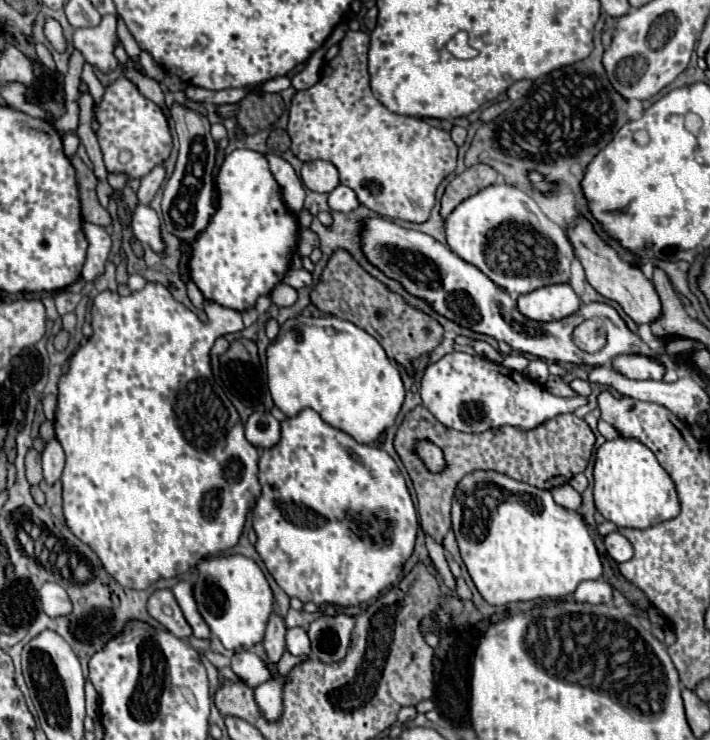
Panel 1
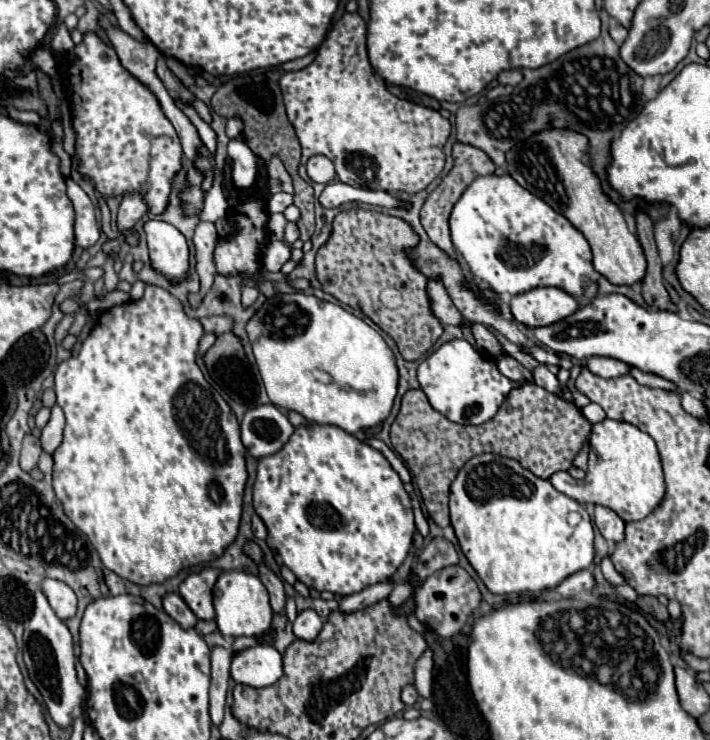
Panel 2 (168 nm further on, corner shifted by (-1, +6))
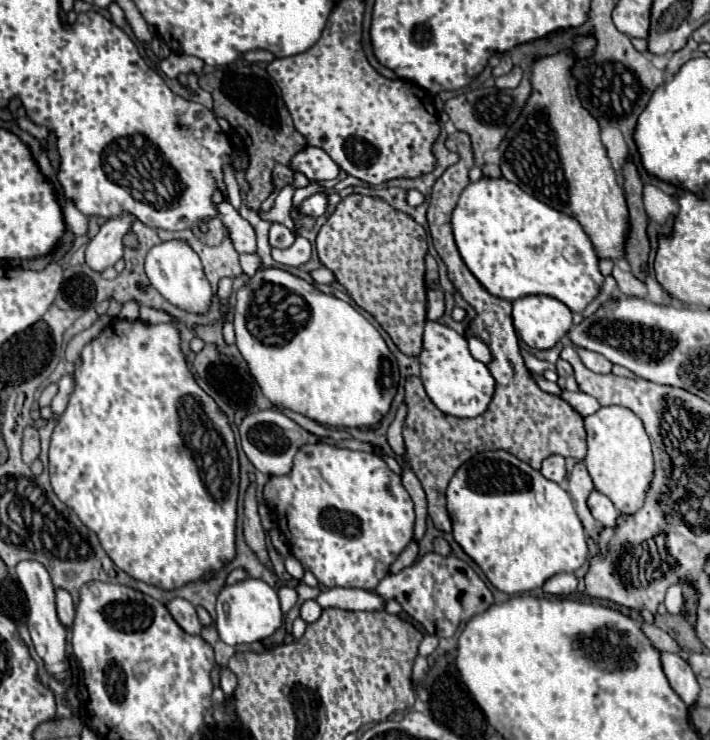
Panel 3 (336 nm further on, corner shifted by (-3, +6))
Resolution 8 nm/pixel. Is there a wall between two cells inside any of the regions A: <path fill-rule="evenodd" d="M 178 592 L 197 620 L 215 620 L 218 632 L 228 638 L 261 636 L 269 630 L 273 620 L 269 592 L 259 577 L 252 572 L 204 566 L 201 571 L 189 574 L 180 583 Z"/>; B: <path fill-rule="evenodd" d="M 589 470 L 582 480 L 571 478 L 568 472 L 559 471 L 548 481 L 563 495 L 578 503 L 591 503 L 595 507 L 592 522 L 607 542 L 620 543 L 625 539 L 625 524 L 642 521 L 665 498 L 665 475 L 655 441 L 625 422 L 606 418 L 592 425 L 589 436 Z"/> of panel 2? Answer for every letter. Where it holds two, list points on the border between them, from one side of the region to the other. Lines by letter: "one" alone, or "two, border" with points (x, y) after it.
A: two, border (222, 570), (211, 589), (214, 619)
B: two, border (595, 505), (607, 506), (625, 523)

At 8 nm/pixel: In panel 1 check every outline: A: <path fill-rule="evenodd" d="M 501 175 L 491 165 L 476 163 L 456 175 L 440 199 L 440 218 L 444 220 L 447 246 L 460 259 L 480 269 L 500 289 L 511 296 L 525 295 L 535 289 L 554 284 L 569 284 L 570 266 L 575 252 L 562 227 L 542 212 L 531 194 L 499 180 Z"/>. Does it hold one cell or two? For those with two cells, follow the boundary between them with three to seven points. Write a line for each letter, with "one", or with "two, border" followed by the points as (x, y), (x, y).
A: two, border (498, 180), (464, 198), (447, 215), (445, 220)

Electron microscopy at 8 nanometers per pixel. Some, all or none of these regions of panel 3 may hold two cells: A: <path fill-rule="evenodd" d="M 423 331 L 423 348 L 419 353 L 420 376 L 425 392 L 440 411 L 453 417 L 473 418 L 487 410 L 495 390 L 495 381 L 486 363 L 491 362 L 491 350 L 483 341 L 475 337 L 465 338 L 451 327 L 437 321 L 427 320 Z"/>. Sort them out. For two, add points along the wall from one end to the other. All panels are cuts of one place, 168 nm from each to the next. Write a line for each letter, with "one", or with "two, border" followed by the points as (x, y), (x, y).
A: two, border (468, 338), (468, 350), (475, 358), (485, 364)

